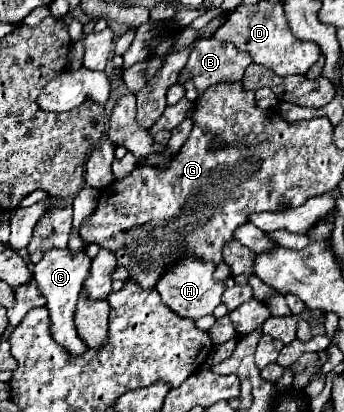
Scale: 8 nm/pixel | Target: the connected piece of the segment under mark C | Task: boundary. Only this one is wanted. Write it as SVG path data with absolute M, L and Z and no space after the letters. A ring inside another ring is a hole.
M52 249L44 255L40 263L34 265L34 279L40 287L40 293L46 299L46 309L50 315L50 335L72 357L84 355L84 351L88 351L84 341L76 335L76 327L74 327L74 307L88 273L90 273L90 259L84 255L84 251L72 253L70 249L60 249L60 251Z

